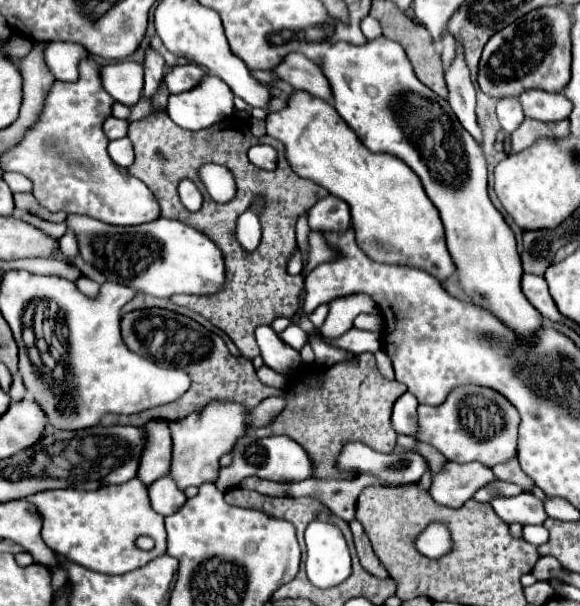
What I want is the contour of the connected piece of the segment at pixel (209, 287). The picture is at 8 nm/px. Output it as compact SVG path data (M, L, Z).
M69 215L67 225L69 231L77 233L81 257L99 267L109 281L163 299L177 293L213 295L225 283L225 261L221 249L205 233L181 221L159 217L145 225L115 227L91 217Z

